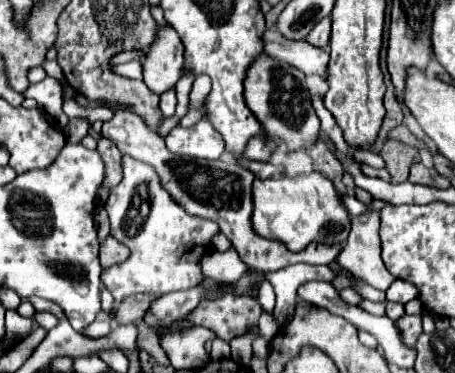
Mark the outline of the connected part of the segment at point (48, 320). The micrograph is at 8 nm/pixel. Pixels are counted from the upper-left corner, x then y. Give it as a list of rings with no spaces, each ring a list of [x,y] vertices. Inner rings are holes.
[[[36,311],[34,319],[40,326],[46,328],[47,331],[51,330],[58,324],[58,319],[52,313],[47,311]]]

